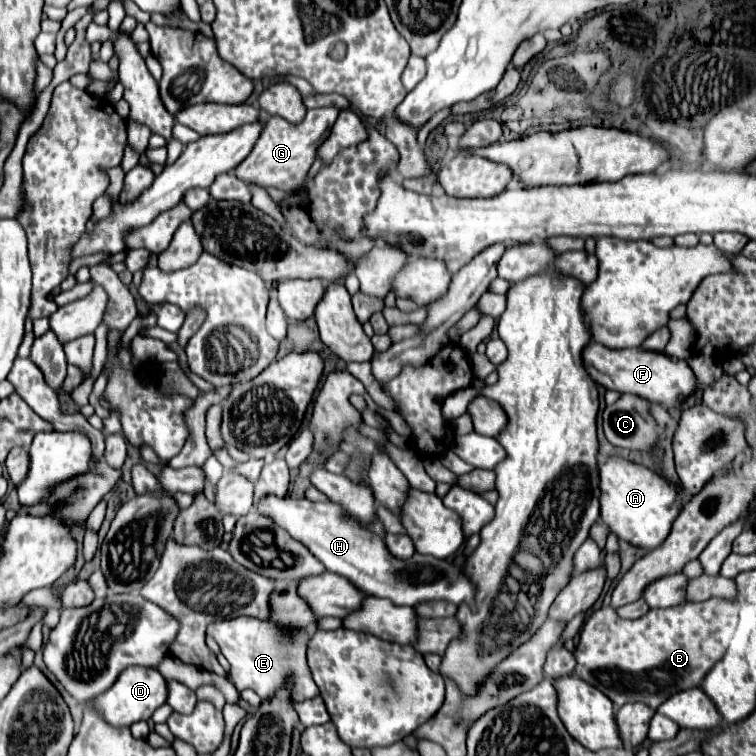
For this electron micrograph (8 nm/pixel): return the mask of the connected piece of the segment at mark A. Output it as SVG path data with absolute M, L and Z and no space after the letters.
M618 457L600 465L600 517L620 539L644 551L658 549L670 535L672 523L680 511L678 491L654 471Z

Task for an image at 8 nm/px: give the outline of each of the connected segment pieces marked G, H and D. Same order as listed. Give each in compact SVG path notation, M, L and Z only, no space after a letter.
M322 107L308 109L302 123L290 123L282 117L270 117L262 129L262 137L258 137L252 153L236 167L236 177L246 183L256 183L260 187L278 187L282 191L294 189L300 185L302 177L306 177L318 147L326 141L328 129L334 125L340 109L338 107Z
M266 495L256 503L256 511L270 517L276 525L286 529L290 537L306 545L306 549L330 571L346 577L358 589L372 597L390 599L394 605L416 607L426 601L448 601L454 605L476 605L476 585L466 575L464 567L454 565L450 559L436 559L414 553L410 559L402 561L390 555L384 541L378 535L362 529L358 523L342 517L342 509L334 501L312 503L308 499L294 499Z
M130 667L126 669L118 681L102 693L102 697L94 699L94 709L100 713L100 717L114 725L114 727L130 727L136 721L148 721L152 713L166 703L166 679L158 673L158 669L142 669L142 667Z

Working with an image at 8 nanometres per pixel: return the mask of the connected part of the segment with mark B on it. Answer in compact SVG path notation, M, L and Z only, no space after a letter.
M736 595L734 599L714 597L702 603L682 603L668 609L650 609L644 617L634 621L620 619L614 609L602 607L588 617L588 621L580 631L580 643L574 651L576 657L574 675L600 689L606 697L610 697L616 709L634 701L642 701L652 709L656 709L674 693L700 687L708 671L724 657L728 641L732 639L732 633L736 631L738 625L740 607L742 607L740 595Z

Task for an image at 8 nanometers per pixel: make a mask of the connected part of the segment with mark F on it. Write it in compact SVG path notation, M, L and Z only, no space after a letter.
M592 341L586 351L584 351L584 365L590 371L590 377L594 381L602 383L606 389L618 391L618 393L628 393L628 395L638 395L650 403L658 403L666 409L678 407L678 403L686 397L690 397L698 381L694 377L694 371L684 359L668 357L664 353L654 353L654 351L644 351L640 347L634 349L608 349L596 341Z

